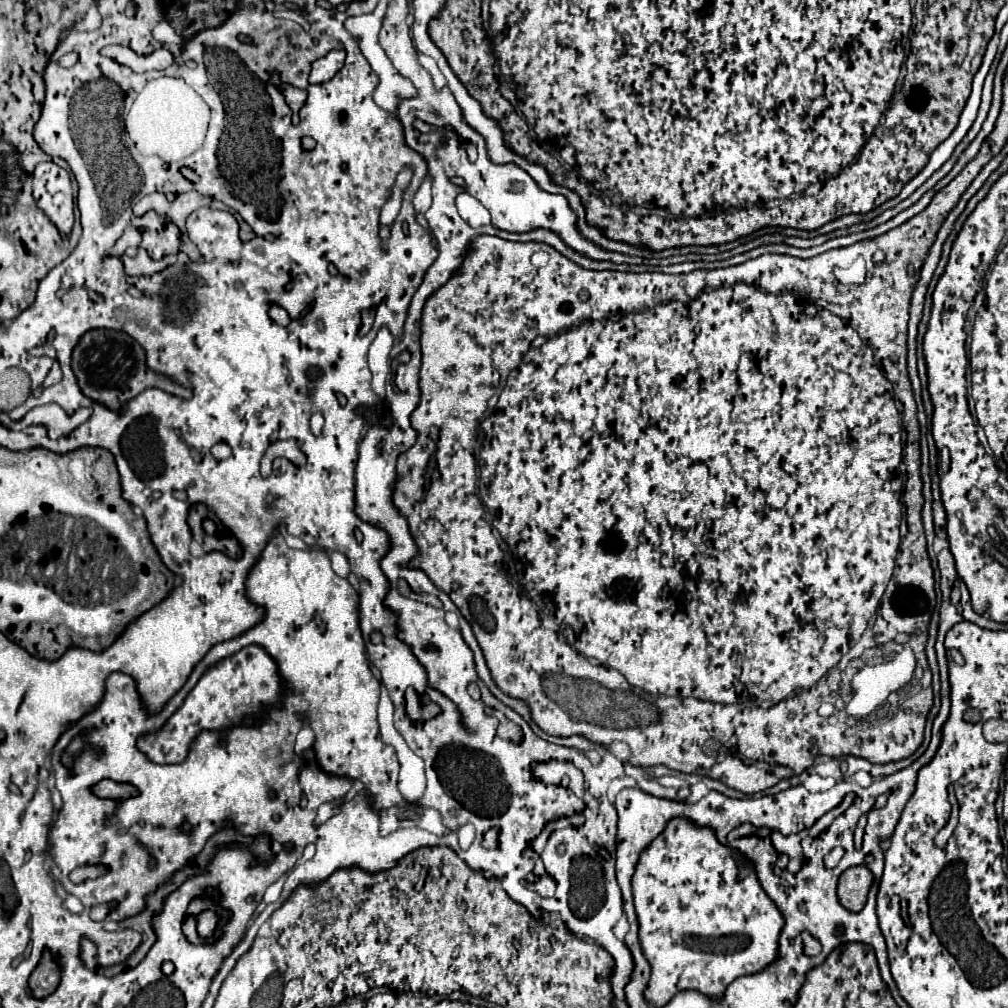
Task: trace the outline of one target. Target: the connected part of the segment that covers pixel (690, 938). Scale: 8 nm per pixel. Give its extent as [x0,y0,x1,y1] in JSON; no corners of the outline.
[632,818,784,1006]

